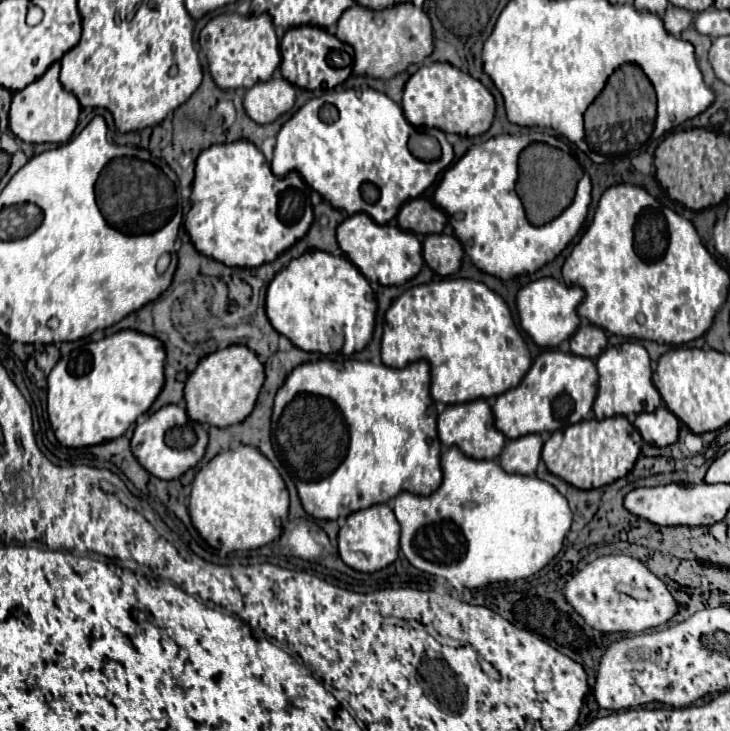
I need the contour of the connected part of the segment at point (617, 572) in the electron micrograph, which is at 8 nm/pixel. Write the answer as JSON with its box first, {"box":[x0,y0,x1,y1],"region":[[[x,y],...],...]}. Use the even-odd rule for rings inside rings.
{"box":[562,555,678,633],"region":[[[628,555],[594,559],[566,581],[562,595],[588,627],[606,633],[640,633],[666,623],[678,609],[666,585],[644,563]]]}

